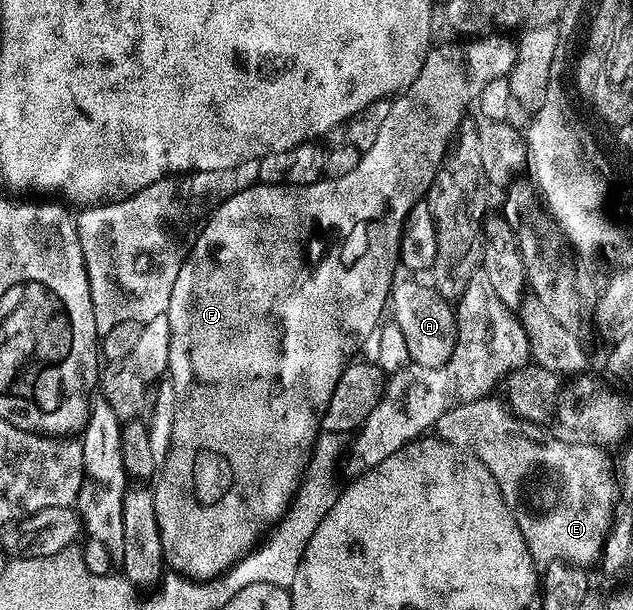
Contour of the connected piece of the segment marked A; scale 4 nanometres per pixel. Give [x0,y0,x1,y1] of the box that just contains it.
[389,274,458,368]

